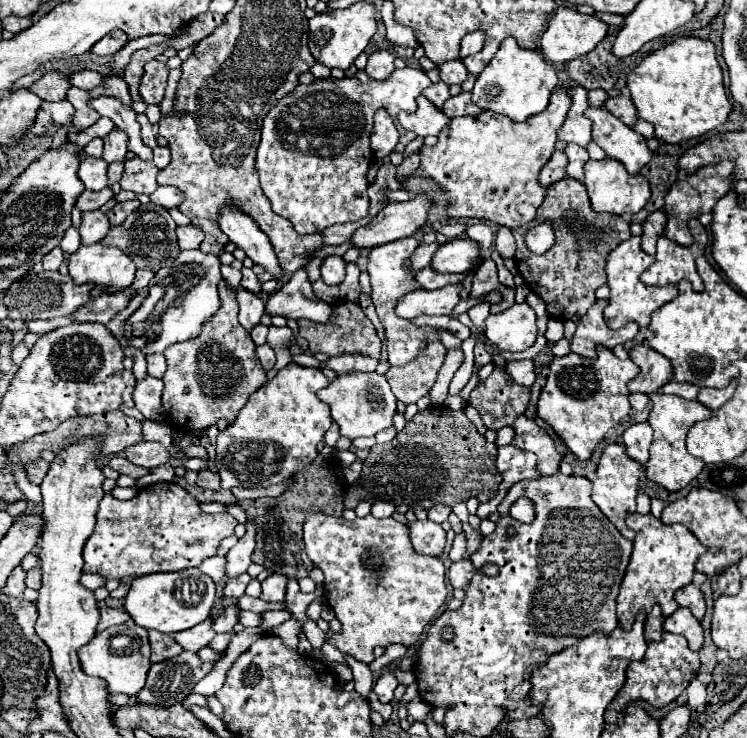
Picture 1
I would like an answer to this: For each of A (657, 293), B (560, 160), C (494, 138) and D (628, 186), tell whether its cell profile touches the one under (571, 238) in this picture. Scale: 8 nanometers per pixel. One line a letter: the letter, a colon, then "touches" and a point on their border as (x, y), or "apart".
A: touches (610, 254)
B: touches (556, 181)
C: touches (536, 213)
D: touches (594, 209)

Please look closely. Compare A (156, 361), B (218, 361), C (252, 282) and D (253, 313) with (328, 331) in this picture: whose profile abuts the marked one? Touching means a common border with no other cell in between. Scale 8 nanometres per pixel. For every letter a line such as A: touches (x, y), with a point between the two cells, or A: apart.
A: apart
B: apart
C: apart
D: apart

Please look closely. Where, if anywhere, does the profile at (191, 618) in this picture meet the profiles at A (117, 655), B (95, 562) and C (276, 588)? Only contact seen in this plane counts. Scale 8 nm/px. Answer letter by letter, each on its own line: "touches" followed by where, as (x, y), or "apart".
A: touches (139, 626)
B: touches (166, 571)
C: apart

